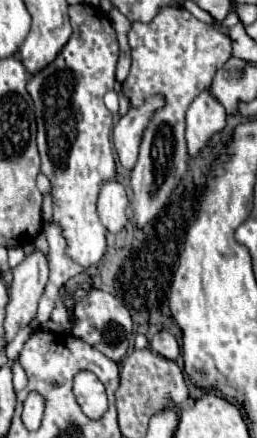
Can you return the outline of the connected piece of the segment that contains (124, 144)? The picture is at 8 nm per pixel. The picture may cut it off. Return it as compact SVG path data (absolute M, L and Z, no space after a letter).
M151 95L143 101L143 105L129 107L127 115L123 115L119 123L115 125L113 143L117 149L119 161L125 169L133 169L133 165L137 163L137 153L139 153L143 131L147 129L151 115L155 115L155 111L163 107L163 103L165 103L163 95Z

